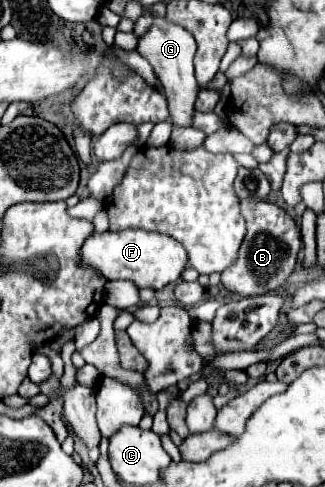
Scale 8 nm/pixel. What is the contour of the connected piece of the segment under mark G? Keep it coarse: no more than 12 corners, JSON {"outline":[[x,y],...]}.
{"outline":[[155,19],[137,51],[151,63],[171,123],[191,127],[199,85],[193,35]]}

